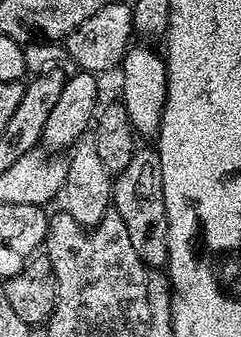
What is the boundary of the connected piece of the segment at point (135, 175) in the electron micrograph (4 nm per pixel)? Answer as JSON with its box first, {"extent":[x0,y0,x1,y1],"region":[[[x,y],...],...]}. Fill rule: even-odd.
{"extent":[112,147,168,270],"region":[[[137,147],[134,158],[126,165],[126,170],[115,173],[112,182],[112,208],[126,222],[126,231],[138,258],[149,269],[160,270],[168,262],[168,223],[166,222],[166,202],[162,194],[162,162],[155,147]]]}

